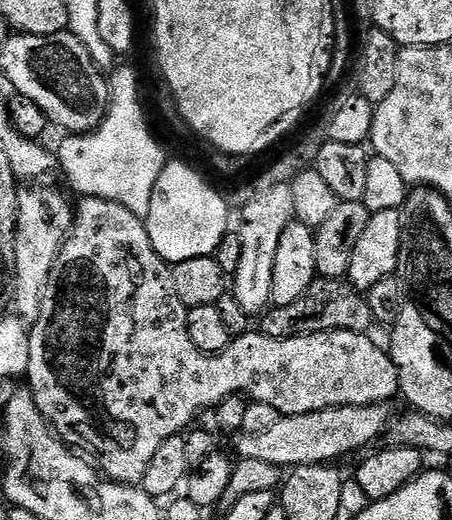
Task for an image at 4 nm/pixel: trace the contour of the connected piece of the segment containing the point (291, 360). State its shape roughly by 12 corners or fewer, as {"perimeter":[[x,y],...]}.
{"perimeter":[[79,198],[26,375],[58,438],[141,484],[249,393],[389,404],[361,331],[188,335],[145,218]]}

